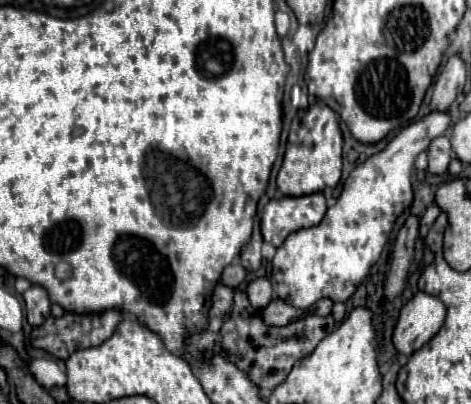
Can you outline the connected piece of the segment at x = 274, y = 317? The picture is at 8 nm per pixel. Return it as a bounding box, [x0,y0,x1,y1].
[262,297,304,327]

